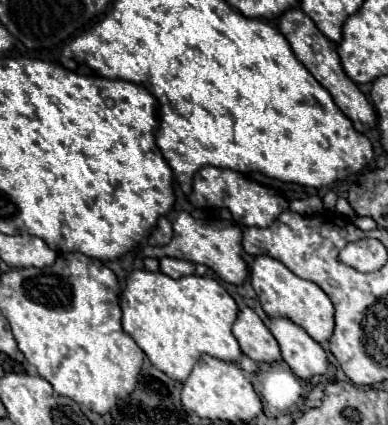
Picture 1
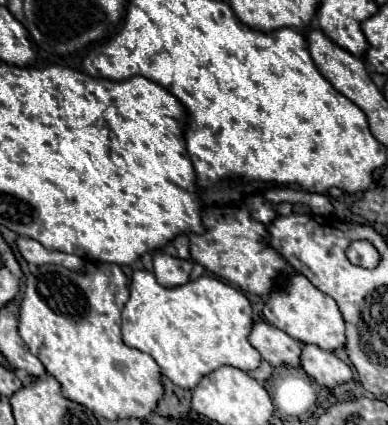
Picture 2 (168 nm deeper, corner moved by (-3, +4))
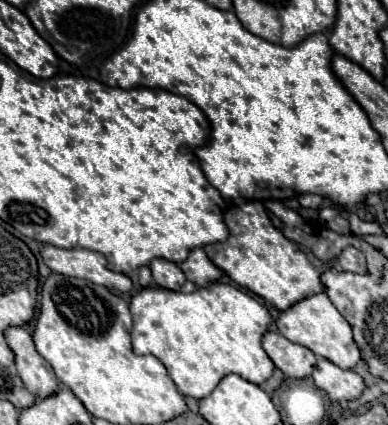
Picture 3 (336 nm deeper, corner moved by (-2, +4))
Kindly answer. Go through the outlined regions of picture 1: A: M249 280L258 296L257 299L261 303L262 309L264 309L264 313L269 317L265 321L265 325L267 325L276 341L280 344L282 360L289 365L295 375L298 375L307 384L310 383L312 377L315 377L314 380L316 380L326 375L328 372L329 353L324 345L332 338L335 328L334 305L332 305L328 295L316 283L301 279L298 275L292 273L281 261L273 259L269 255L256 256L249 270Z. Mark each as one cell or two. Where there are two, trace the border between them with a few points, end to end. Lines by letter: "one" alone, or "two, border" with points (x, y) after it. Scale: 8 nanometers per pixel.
A: two, border (269, 318), (283, 316), (297, 324), (309, 336), (323, 345)

